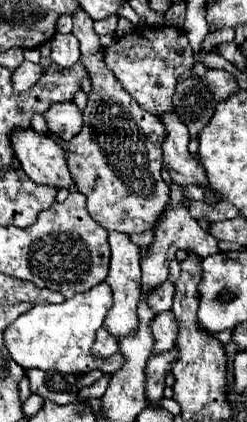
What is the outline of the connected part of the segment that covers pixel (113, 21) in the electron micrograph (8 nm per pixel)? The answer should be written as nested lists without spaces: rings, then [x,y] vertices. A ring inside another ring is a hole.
[[[107,17],[101,21],[95,21],[95,33],[97,35],[111,35],[117,29],[117,19],[119,17]]]

